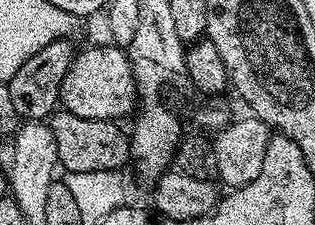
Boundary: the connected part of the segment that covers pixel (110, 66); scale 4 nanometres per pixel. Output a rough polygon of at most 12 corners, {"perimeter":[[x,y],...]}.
{"perimeter":[[74,53],[60,105],[87,120],[128,119],[138,102],[128,53]]}

